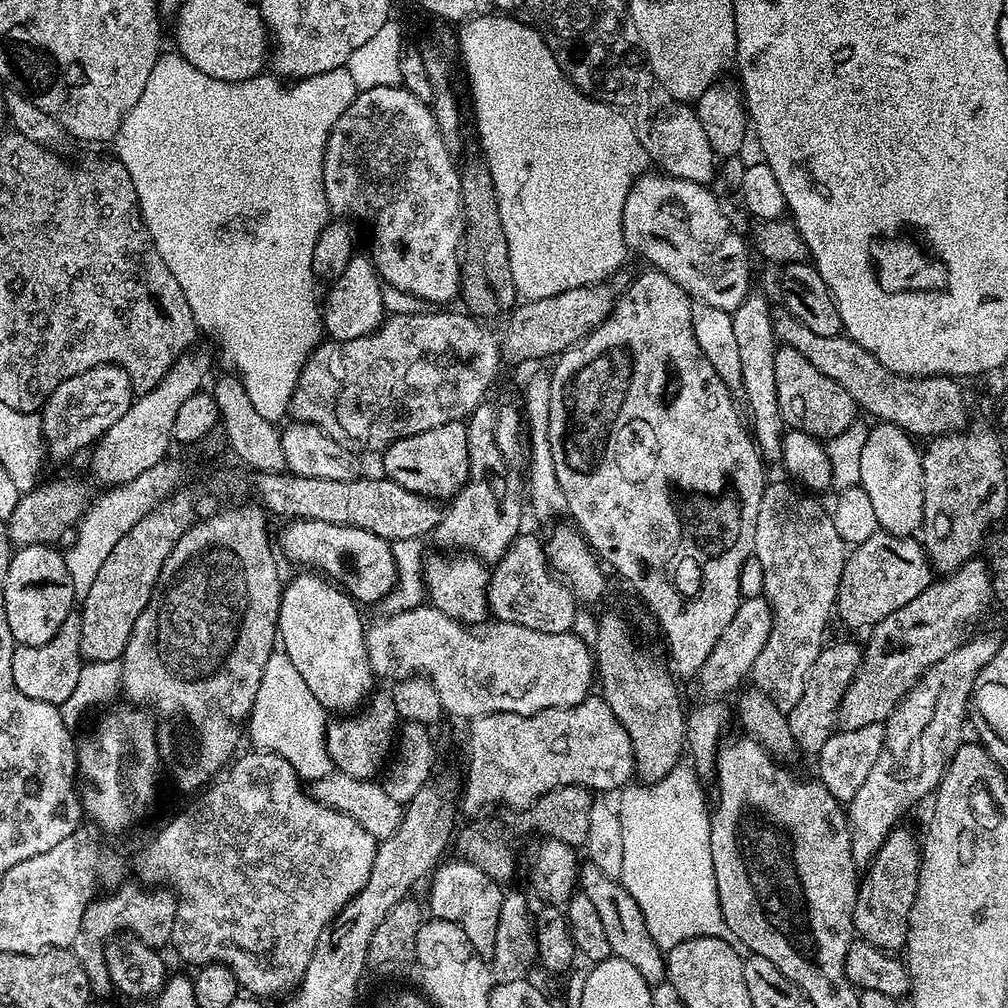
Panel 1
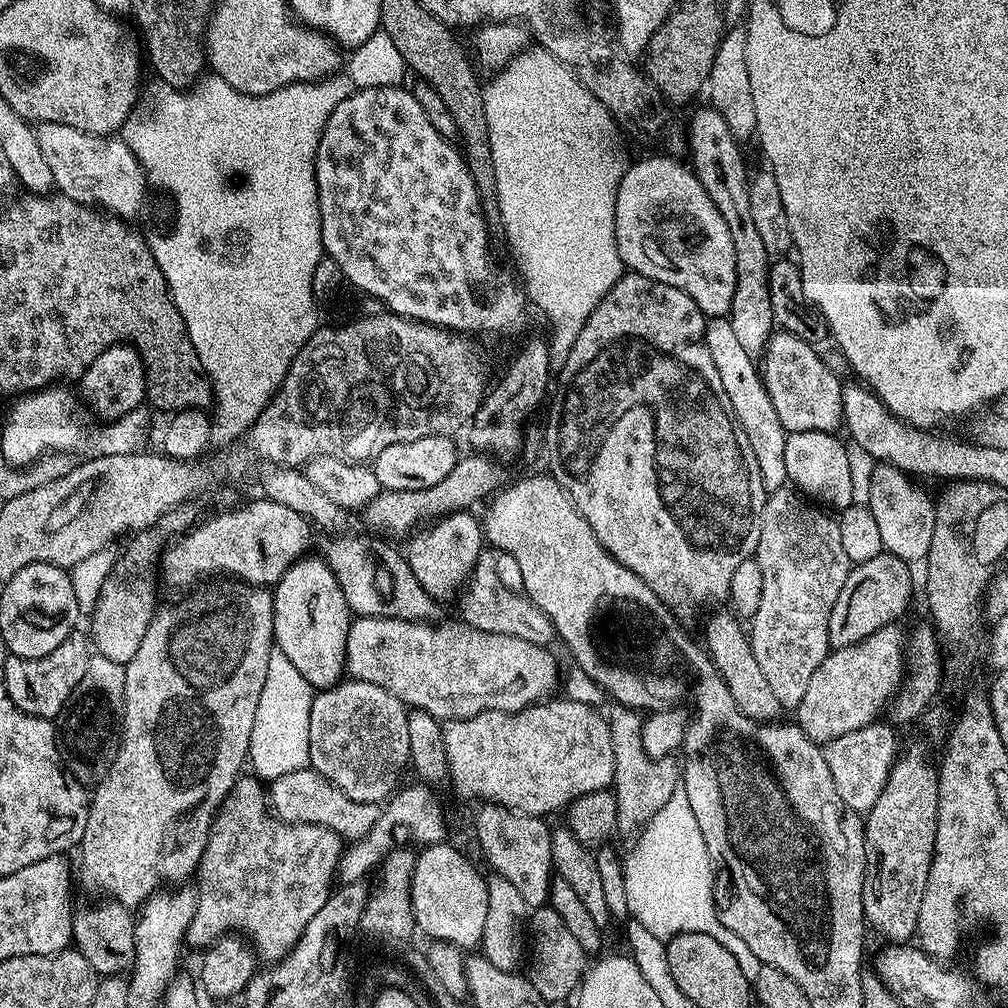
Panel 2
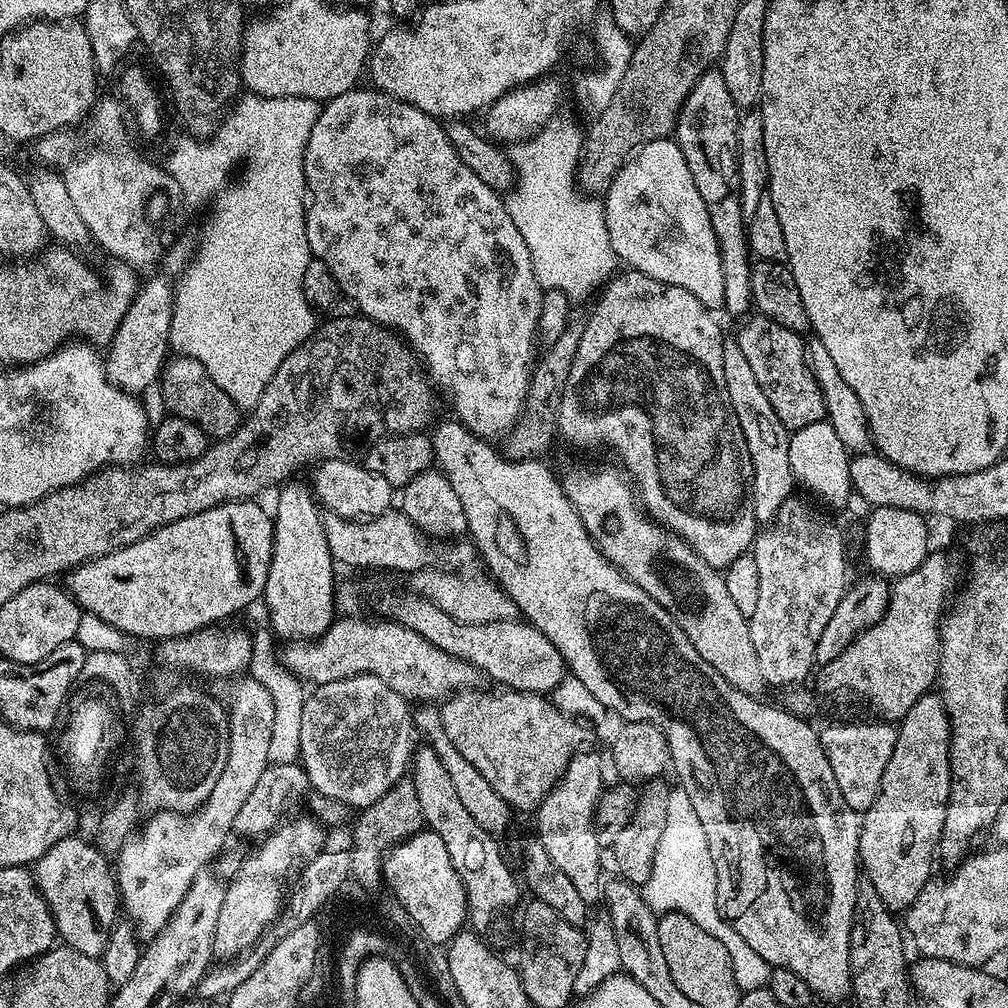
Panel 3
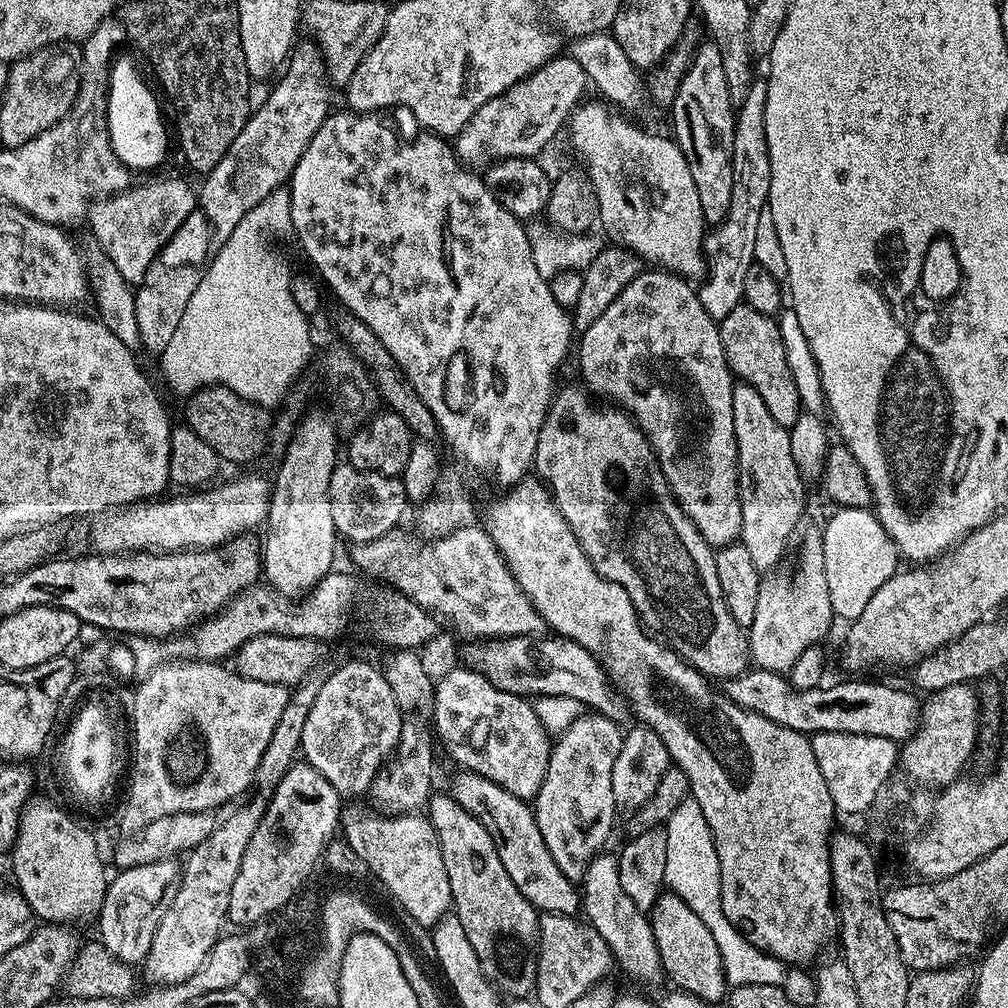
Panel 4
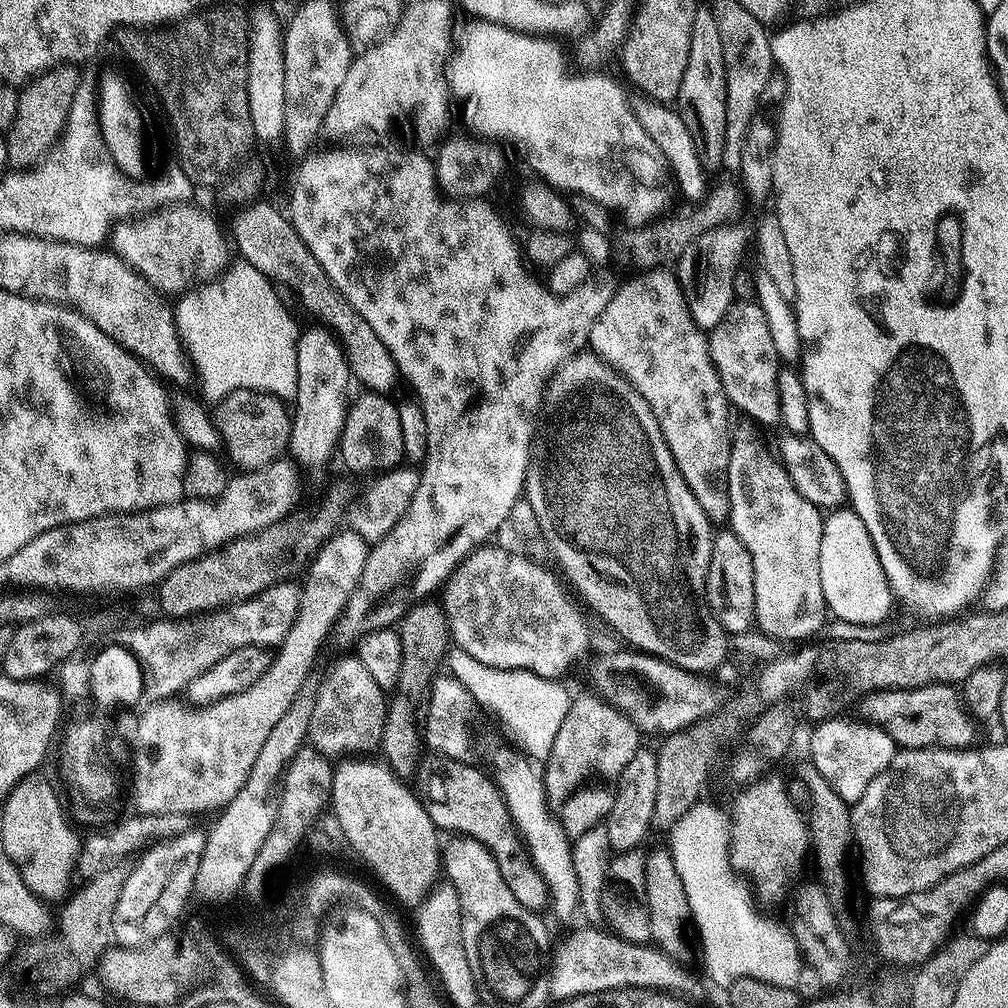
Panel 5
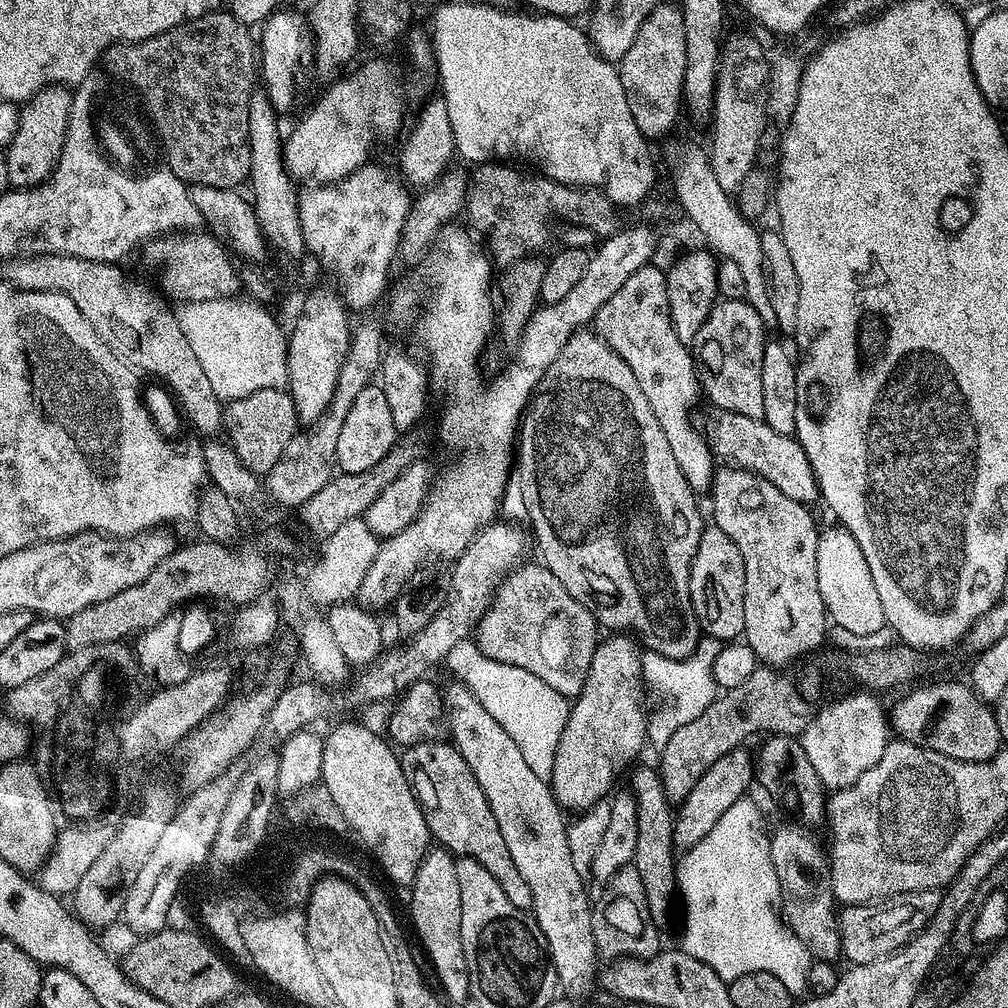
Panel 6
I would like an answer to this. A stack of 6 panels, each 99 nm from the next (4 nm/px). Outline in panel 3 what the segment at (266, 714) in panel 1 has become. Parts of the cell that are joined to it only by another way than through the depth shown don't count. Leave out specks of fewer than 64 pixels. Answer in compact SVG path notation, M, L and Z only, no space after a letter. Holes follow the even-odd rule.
M267 627L255 629L252 638L251 679L257 680L266 690L270 690L270 699L274 702L274 728L270 730L271 763L297 763L300 759L300 739L302 738L302 706L306 695L305 685L293 672L284 667L278 657L278 650L272 646L274 636Z

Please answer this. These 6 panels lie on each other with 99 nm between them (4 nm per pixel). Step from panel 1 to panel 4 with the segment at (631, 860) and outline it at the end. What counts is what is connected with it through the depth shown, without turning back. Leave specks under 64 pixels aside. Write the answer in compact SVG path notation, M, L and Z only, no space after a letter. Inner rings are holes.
M694 799L682 801L678 810L674 810L668 819L664 883L667 891L682 898L682 902L686 902L686 906L690 906L690 910L694 910L694 914L706 922L710 934L714 934L714 942L718 942L718 954L722 954L724 973L732 988L783 985L784 961L754 946L728 921L726 914L722 914L718 850L714 846L710 826L706 826L706 818L702 818L702 806L698 806Z

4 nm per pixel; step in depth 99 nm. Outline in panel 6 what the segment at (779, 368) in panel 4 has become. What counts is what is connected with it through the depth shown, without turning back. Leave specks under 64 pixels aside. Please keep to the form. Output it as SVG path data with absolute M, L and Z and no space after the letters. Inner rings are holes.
M721 300L710 310L706 322L702 322L702 330L692 340L690 351L695 359L700 377L700 386L706 400L712 403L713 409L734 414L746 414L746 418L762 420L762 354L766 343L766 326L762 318L758 318L758 310L750 306L747 300Z

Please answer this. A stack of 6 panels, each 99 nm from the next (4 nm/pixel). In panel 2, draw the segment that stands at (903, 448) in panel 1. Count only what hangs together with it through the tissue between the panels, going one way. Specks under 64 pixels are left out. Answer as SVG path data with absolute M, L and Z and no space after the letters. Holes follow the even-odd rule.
M877 463L870 482L870 502L867 504L878 522L883 551L902 560L923 561L930 550L930 538L934 538L936 506L933 497L919 488L908 473L889 463Z

